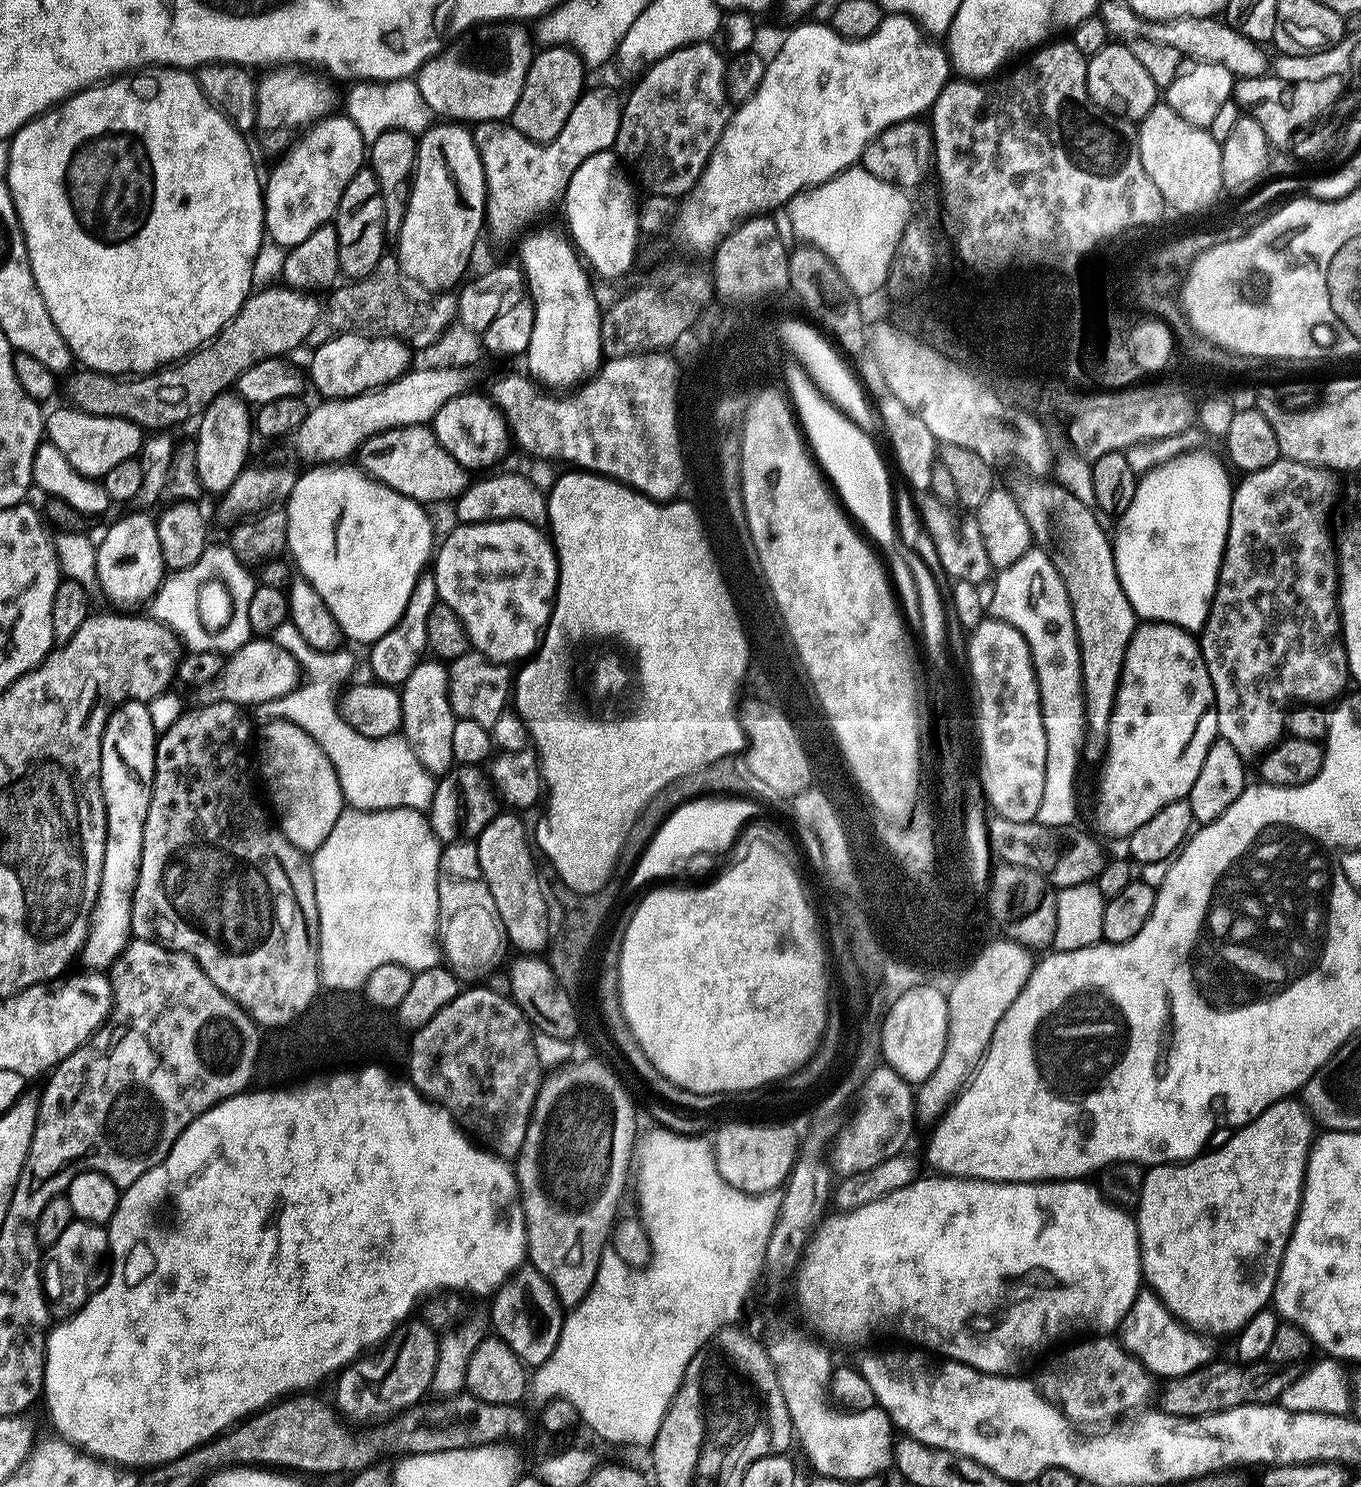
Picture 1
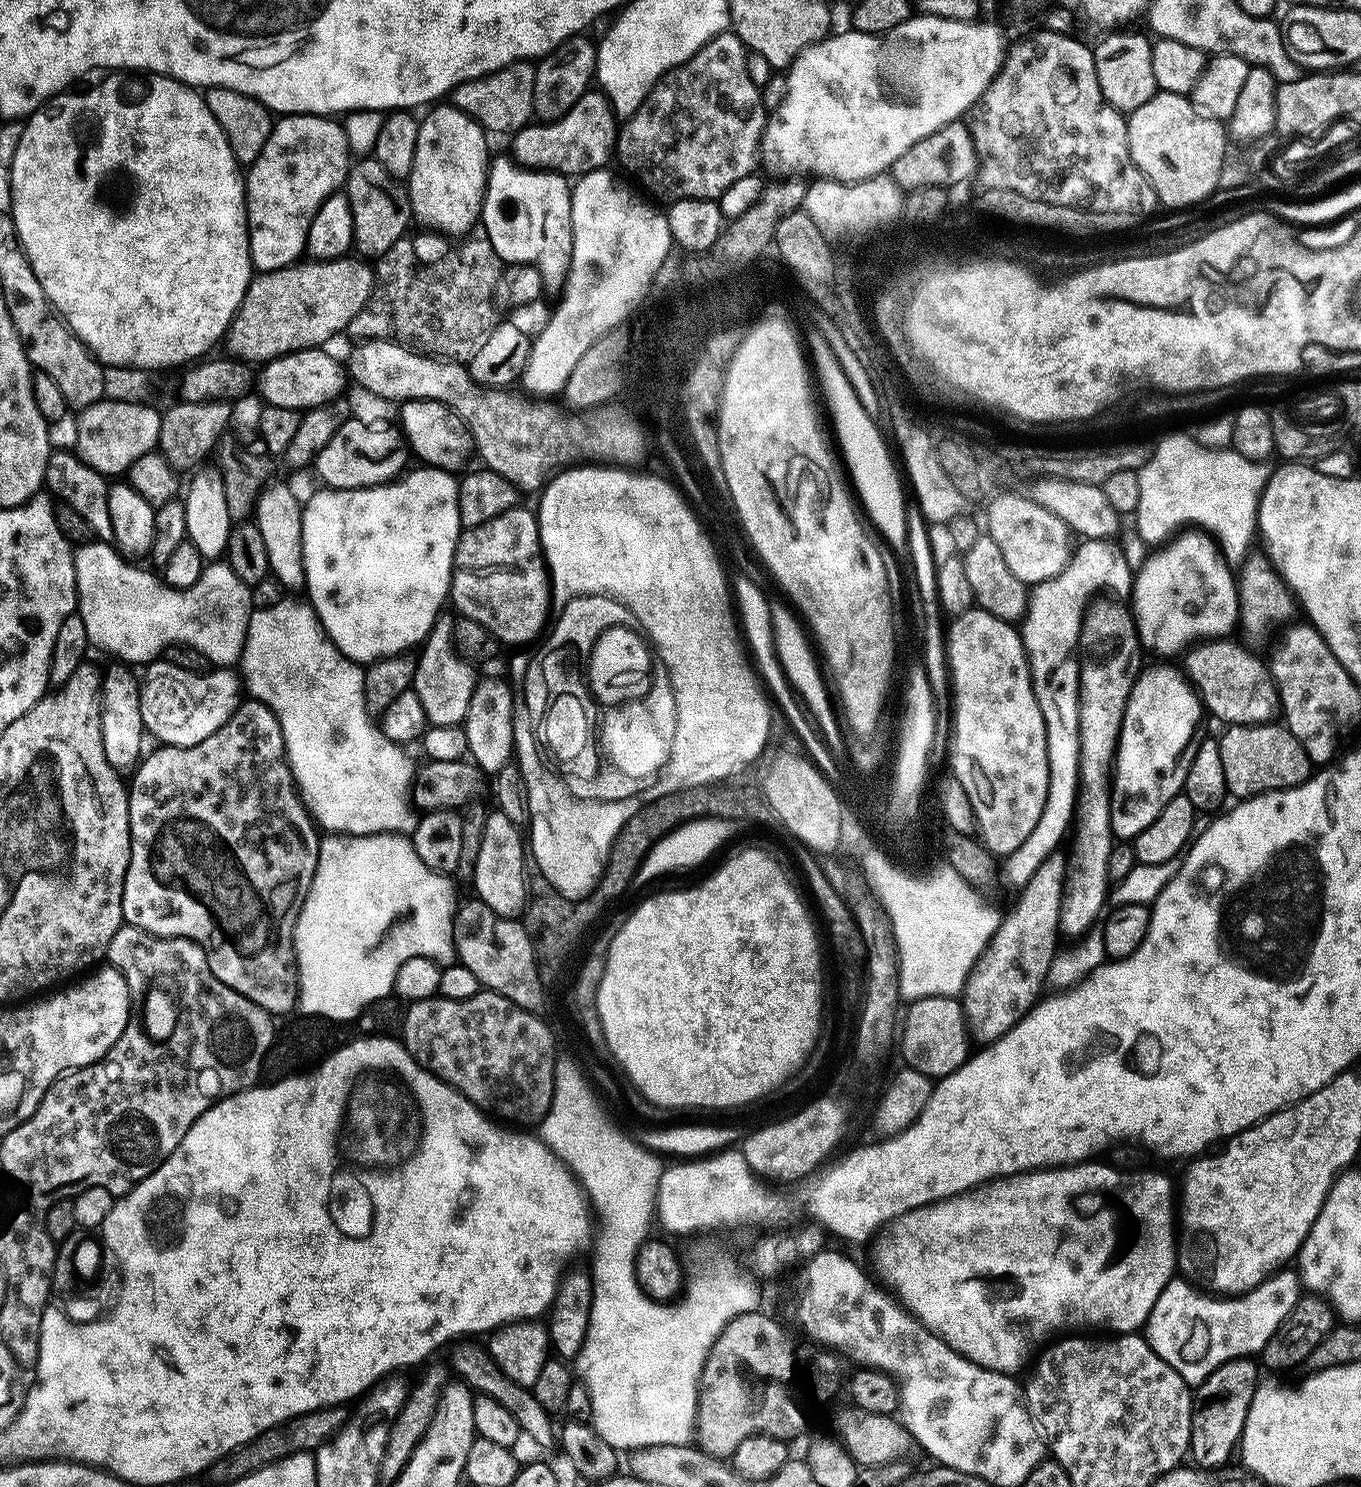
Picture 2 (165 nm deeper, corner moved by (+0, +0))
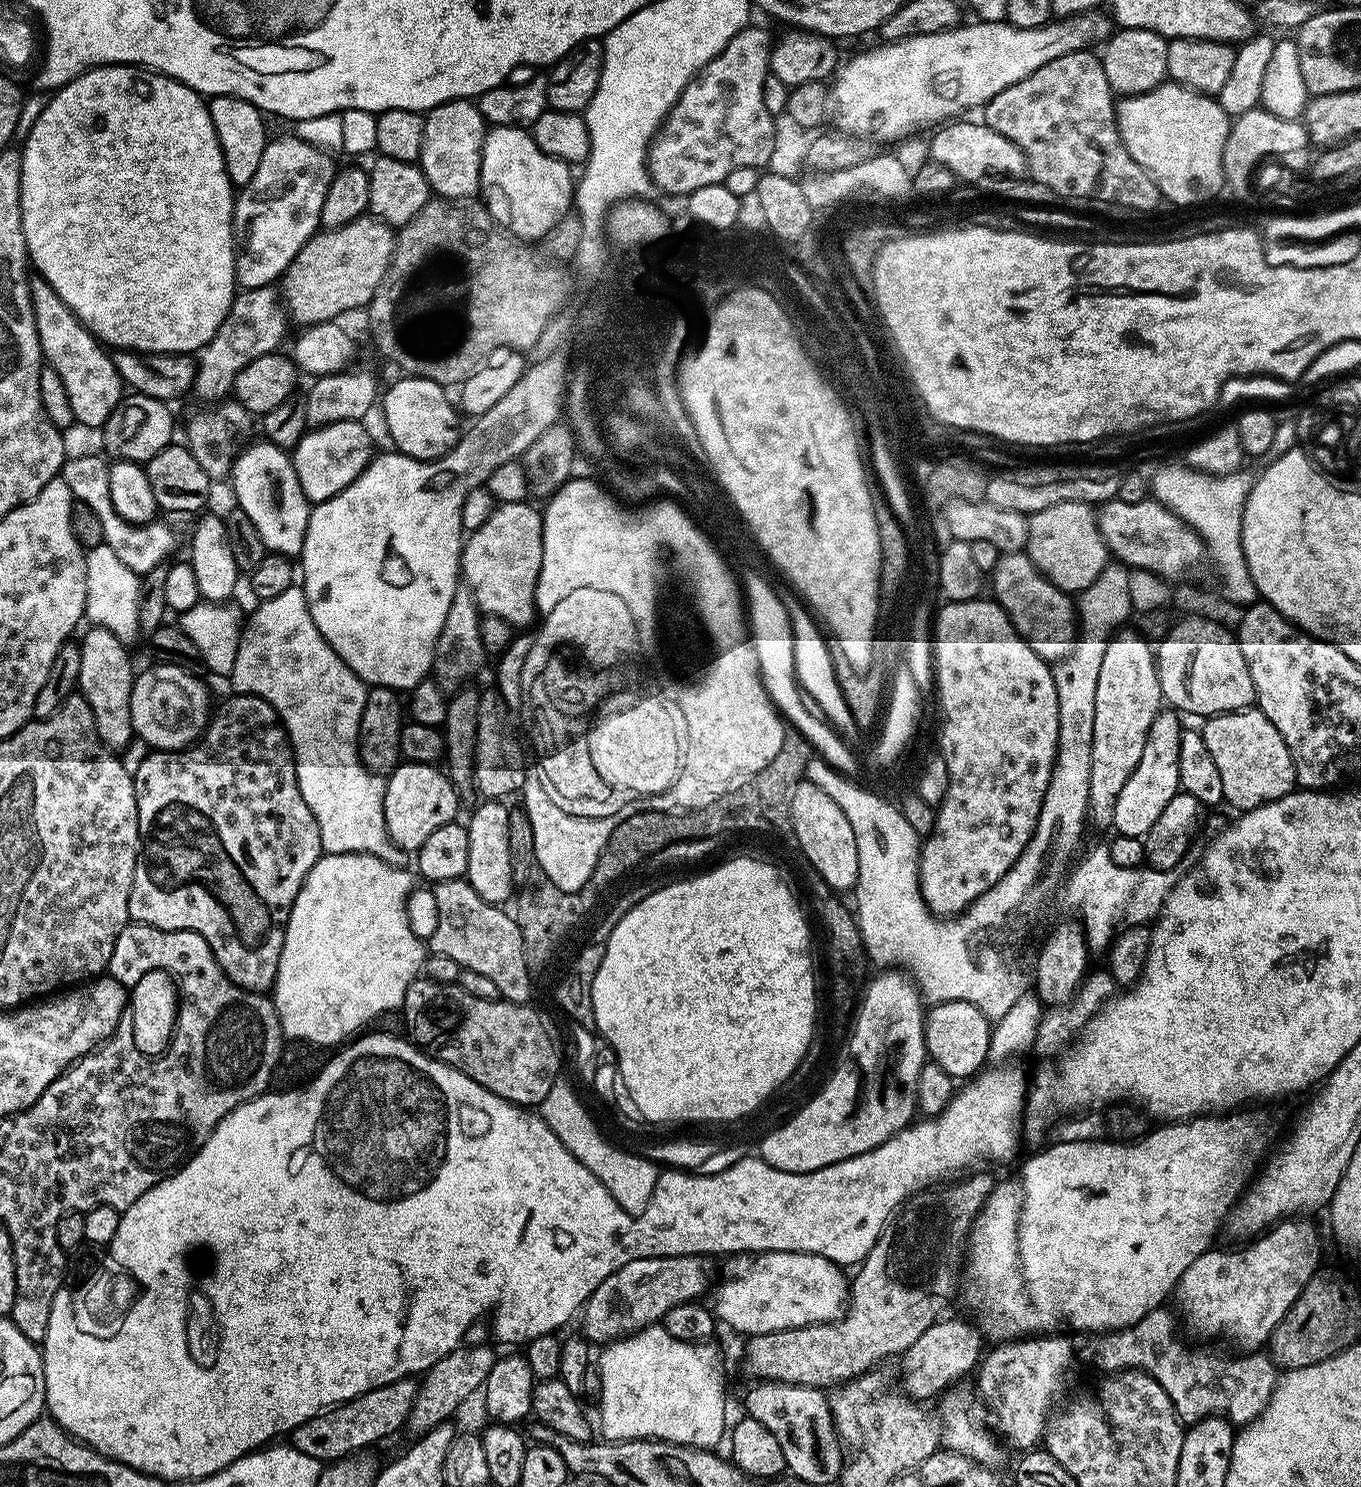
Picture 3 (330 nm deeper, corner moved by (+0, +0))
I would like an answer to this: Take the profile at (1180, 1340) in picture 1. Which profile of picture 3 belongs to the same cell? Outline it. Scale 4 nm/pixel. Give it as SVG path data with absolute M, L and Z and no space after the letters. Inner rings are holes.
M1288 1218L1288 1219L1285 1219L1283 1222L1275 1225L1275 1227L1273 1227L1271 1230L1255 1237L1255 1239L1253 1239L1251 1241L1251 1243L1249 1243L1252 1245L1250 1245L1249 1248L1242 1249L1240 1253L1216 1252L1217 1250L1209 1250L1209 1251L1206 1251L1203 1254L1201 1254L1200 1257L1197 1260L1195 1260L1190 1265L1190 1267L1188 1267L1188 1269L1186 1270L1186 1274L1182 1274L1182 1278L1180 1279L1180 1283L1174 1292L1175 1299L1177 1299L1177 1298L1180 1299L1180 1312L1181 1313L1179 1312L1179 1315L1182 1317L1182 1320L1183 1320L1182 1315L1184 1315L1185 1322L1188 1323L1189 1326L1192 1327L1194 1331L1201 1332L1201 1334L1204 1336L1220 1336L1223 1334L1223 1332L1225 1332L1225 1334L1228 1335L1229 1338L1232 1339L1233 1342L1236 1344L1252 1344L1252 1345L1248 1345L1248 1346L1263 1345L1265 1343L1265 1341L1267 1341L1268 1337L1272 1335L1273 1330L1275 1330L1276 1327L1278 1326L1278 1322L1280 1321L1280 1319L1282 1319L1284 1317L1284 1315L1286 1315L1286 1313L1288 1313L1288 1311L1290 1310L1290 1306L1294 1306L1294 1302L1302 1294L1302 1290L1306 1286L1306 1282L1310 1282L1310 1278L1312 1277L1312 1275L1314 1275L1315 1272L1321 1267L1322 1261L1320 1261L1320 1236L1318 1233L1316 1233L1315 1226L1312 1225L1311 1222L1308 1220L1311 1220L1311 1219L1308 1219L1308 1218Z

